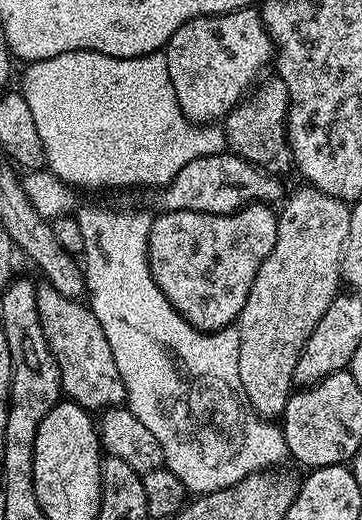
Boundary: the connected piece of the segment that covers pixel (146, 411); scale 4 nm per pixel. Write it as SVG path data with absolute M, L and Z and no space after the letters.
M80 211L78 218L83 239L85 288L89 296L91 292L91 313L101 322L109 350L113 350L117 374L121 374L127 391L126 407L161 442L163 462L169 471L181 478L188 493L206 494L232 488L241 478L274 469L274 464L286 461L289 453L282 427L257 415L247 403L239 373L238 327L228 326L209 333L199 331L171 305L152 278L147 257L151 229L148 217L134 216L131 212Z

